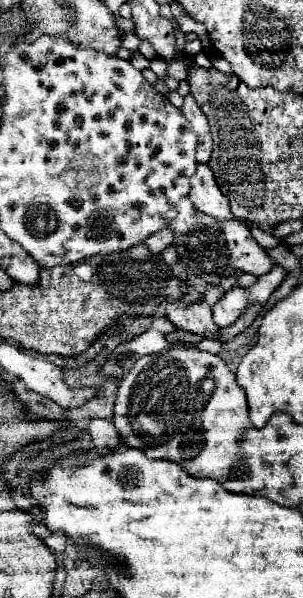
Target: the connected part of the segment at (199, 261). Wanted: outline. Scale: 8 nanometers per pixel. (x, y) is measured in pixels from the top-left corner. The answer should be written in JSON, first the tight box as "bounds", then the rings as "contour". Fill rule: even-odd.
{"bounds":[167,196,273,284],"contour":[[[185,196],[179,200],[179,212],[177,216],[167,224],[167,228],[173,230],[173,246],[179,254],[179,260],[199,278],[203,278],[209,284],[219,284],[221,278],[227,278],[235,274],[235,270],[249,272],[253,276],[263,276],[271,270],[273,262],[267,256],[263,248],[259,248],[257,240],[251,236],[249,228],[241,224],[239,220],[217,220],[209,214],[199,212],[193,208],[191,200]]]}

